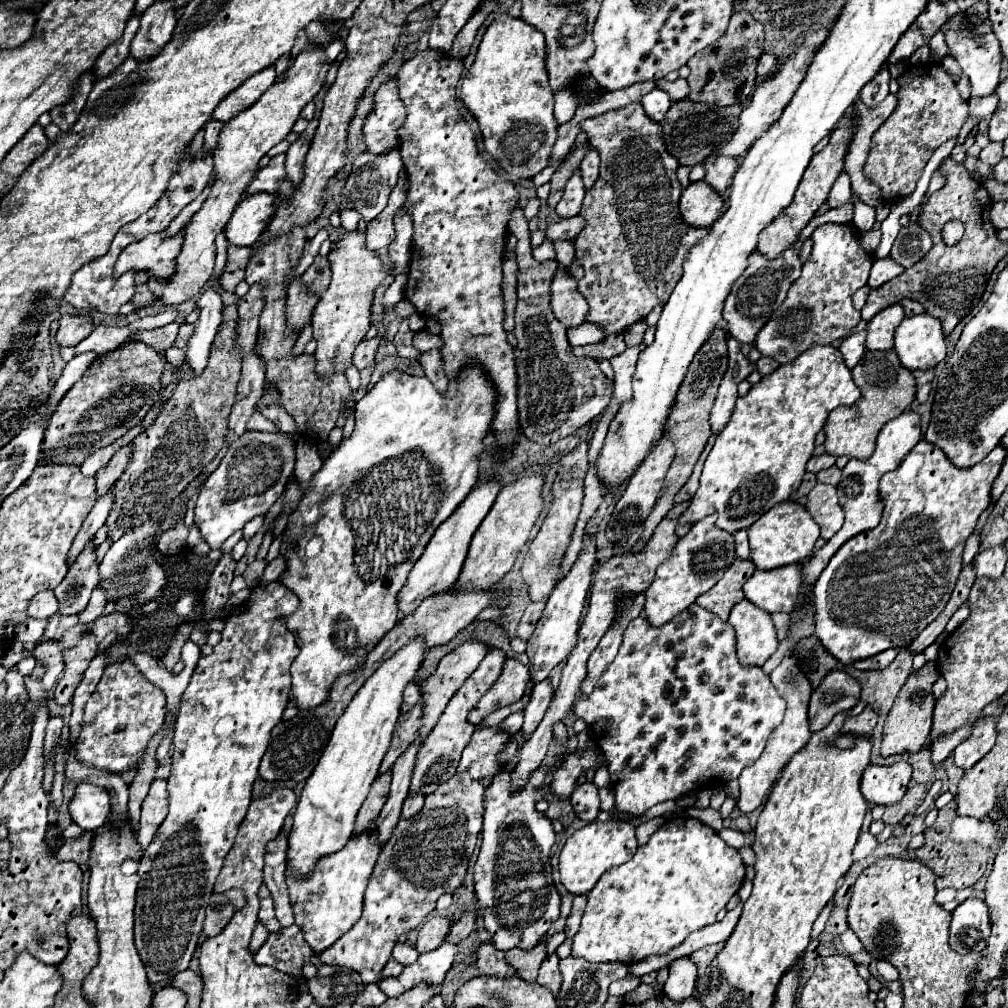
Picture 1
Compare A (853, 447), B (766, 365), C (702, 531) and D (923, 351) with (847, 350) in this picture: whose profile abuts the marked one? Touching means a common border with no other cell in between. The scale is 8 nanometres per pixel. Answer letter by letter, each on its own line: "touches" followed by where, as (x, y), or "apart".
A: touches (859, 359)
B: apart
C: apart
D: apart

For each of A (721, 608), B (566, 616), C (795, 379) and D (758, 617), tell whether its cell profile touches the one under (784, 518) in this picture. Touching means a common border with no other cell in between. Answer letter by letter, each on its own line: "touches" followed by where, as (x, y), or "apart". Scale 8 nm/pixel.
A: touches (753, 563)
B: apart
C: touches (768, 509)
D: apart

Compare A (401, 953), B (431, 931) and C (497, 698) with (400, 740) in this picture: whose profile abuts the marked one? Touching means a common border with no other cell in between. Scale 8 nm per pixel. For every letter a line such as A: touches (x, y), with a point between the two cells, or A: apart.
A: apart
B: apart
C: apart

